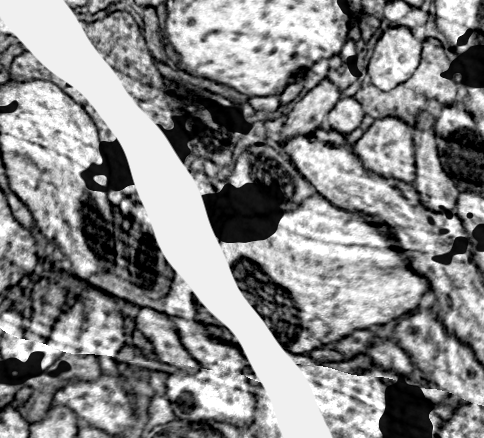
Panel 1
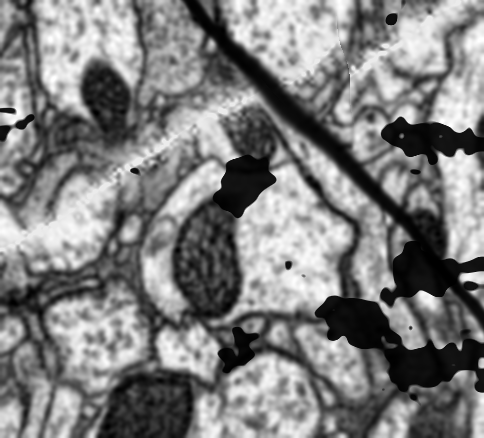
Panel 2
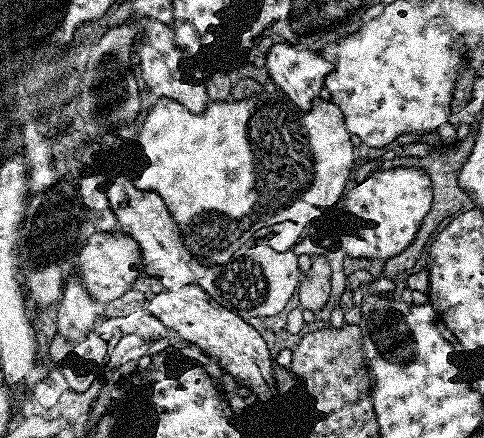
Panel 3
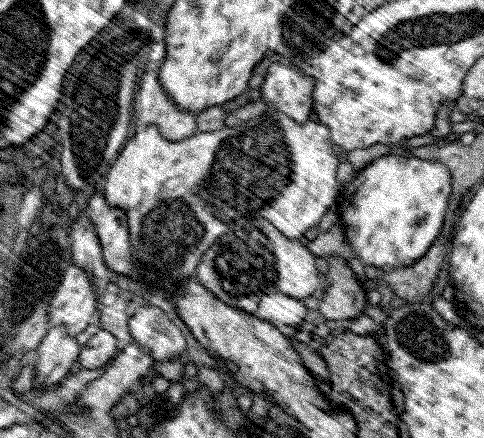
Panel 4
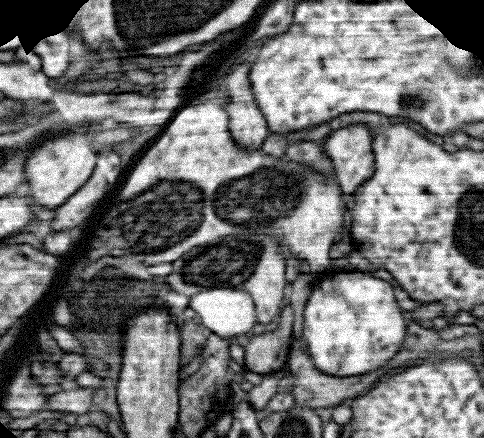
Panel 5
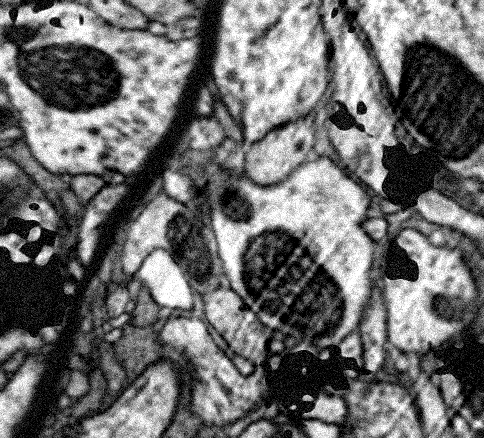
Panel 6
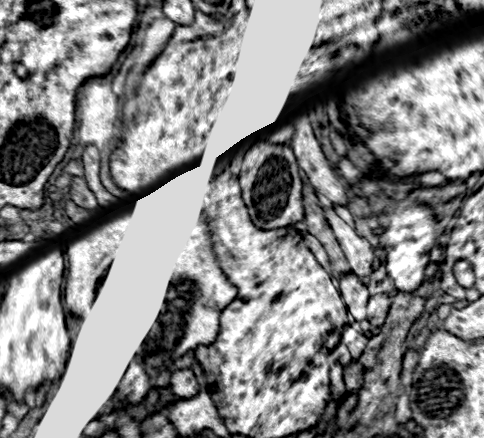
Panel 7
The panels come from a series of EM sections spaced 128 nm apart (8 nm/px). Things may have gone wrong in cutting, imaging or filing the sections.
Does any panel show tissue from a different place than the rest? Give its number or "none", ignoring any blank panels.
none

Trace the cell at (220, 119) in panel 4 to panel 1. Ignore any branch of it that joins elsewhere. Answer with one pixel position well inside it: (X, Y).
(387, 355)

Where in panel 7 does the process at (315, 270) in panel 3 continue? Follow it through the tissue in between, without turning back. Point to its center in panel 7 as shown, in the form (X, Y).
(377, 308)

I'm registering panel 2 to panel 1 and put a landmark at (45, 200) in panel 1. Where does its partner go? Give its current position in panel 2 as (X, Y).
(68, 88)

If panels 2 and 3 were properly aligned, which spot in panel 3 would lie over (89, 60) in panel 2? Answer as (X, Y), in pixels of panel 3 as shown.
(401, 345)

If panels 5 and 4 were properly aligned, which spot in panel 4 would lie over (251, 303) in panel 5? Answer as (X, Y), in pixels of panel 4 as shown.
(301, 280)

